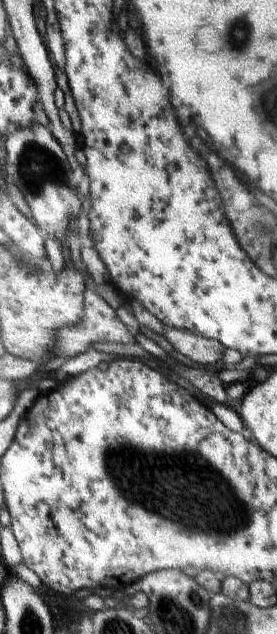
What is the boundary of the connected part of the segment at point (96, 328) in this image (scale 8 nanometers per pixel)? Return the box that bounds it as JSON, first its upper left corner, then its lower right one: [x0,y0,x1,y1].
[54,289,136,359]

